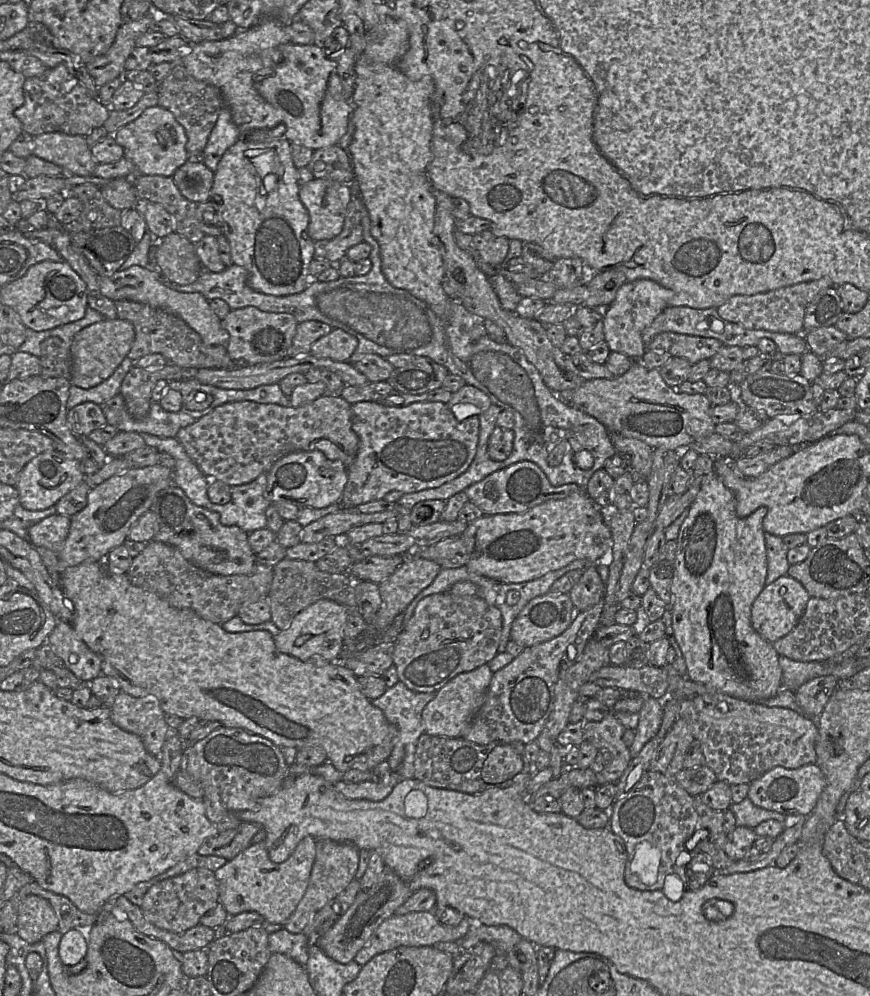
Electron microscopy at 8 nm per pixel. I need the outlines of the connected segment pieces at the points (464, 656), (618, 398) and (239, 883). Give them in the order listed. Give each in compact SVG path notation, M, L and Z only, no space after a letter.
M436 593L422 599L394 643L393 664L399 680L416 692L438 691L456 675L489 663L497 654L503 620L498 608L474 596Z
M640 360L629 370L612 379L585 381L573 390L558 394L566 404L594 417L609 433L639 439L651 448L666 448L682 452L715 430L712 404L704 394L679 393L663 380L659 369L647 369Z
M306 836L282 863L270 860L265 841L252 843L214 872L219 884L219 903L229 916L256 912L264 917L266 924L284 925L307 889L316 857L316 842L313 836Z

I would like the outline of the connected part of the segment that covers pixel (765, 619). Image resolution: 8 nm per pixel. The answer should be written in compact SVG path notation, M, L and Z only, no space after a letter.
M781 576L771 584L765 585L751 607L751 624L765 640L774 643L787 635L803 615L810 595L796 579Z

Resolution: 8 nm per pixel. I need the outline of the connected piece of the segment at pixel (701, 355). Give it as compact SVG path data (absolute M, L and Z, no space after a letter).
M664 332L656 335L647 350L668 352L672 357L686 359L691 365L711 359L723 344L715 338L704 338Z

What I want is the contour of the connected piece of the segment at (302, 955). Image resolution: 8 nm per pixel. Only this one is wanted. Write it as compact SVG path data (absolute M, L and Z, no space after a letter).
M284 927L269 934L269 949L271 953L280 953L289 956L298 964L305 967L308 961L308 935L293 934Z

